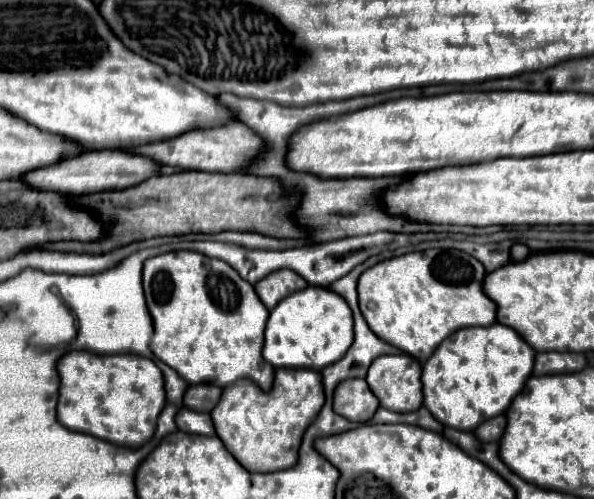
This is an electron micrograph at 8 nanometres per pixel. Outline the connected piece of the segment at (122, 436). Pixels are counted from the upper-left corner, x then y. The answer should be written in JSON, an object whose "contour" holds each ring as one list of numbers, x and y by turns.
{"contour":[[68,351,58,359,60,401,58,421,74,431,90,433,98,439,124,447,140,447,154,429,166,405,162,371,152,359,140,355,96,355,88,351]]}

